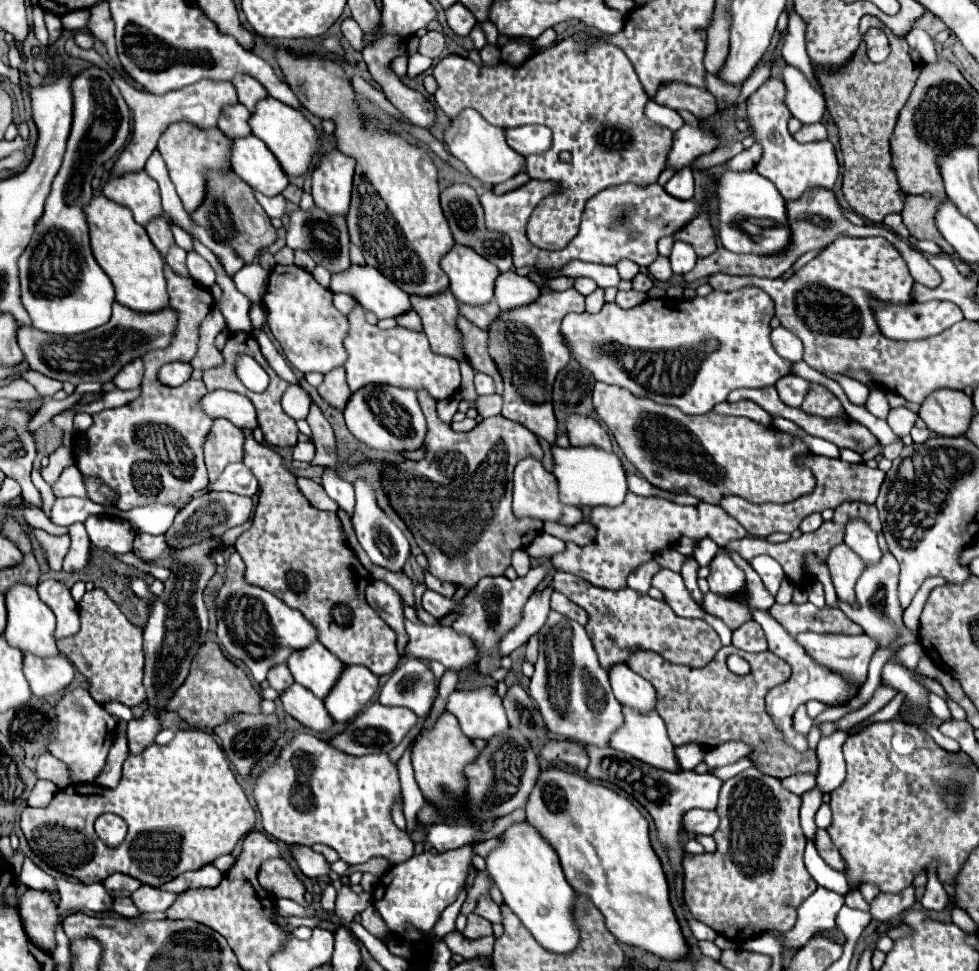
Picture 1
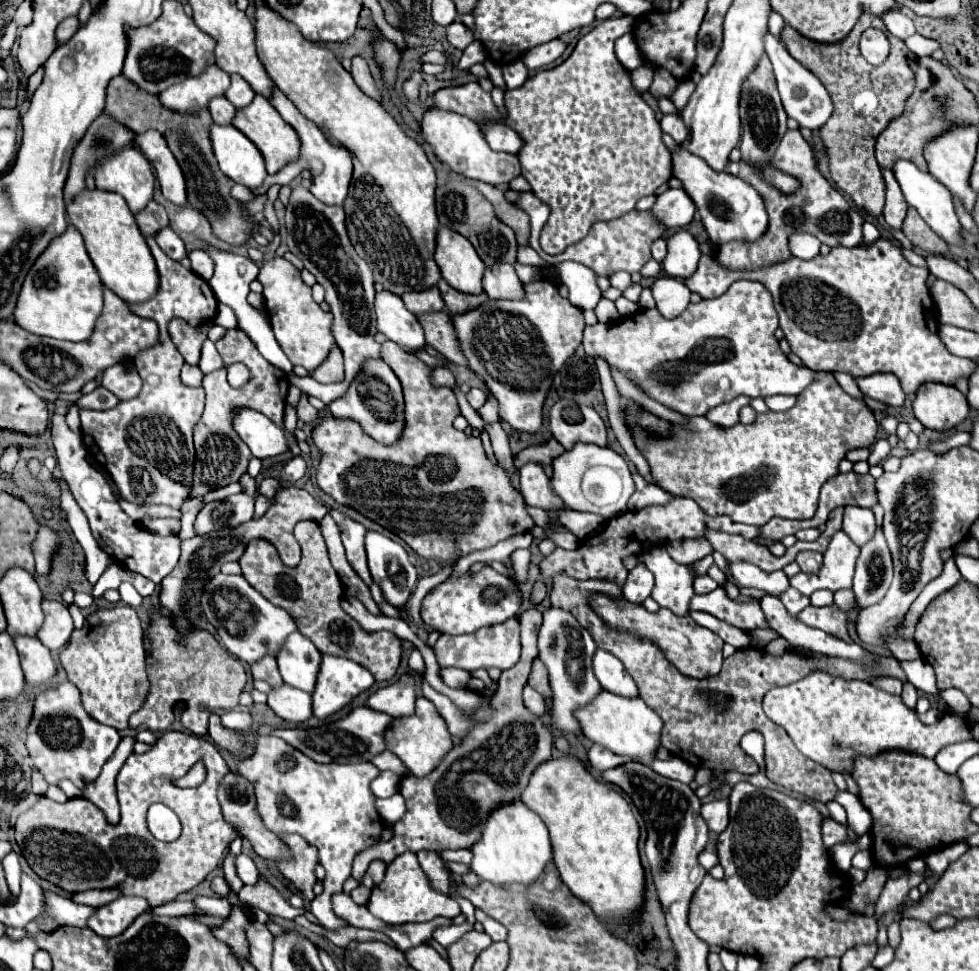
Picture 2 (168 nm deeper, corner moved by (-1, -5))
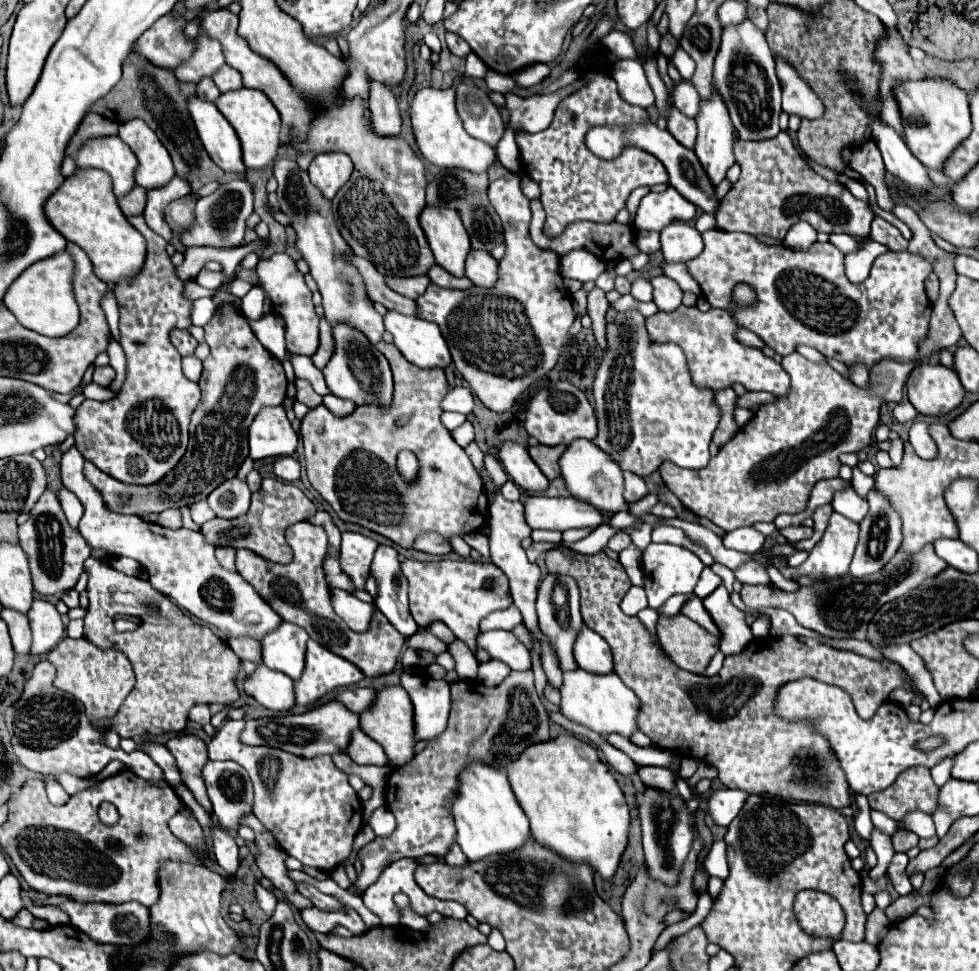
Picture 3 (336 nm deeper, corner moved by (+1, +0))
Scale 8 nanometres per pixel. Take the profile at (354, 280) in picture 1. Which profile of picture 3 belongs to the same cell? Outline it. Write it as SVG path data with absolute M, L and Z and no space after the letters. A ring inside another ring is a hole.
M388 312L384 318L386 330L394 336L396 348L418 368L448 368L452 362L448 344L440 334L438 324Z

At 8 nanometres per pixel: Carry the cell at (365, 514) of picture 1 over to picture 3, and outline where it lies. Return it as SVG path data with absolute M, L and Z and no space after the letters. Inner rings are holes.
M378 546L372 562L372 576L378 580L376 608L404 638L416 634L418 626L408 610L408 584L400 572L398 552L392 546Z

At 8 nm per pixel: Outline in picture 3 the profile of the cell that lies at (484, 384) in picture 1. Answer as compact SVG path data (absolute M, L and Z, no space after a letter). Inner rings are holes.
M456 386L452 388L446 398L442 400L442 410L444 412L460 412L460 414L470 414L474 408L474 396L468 388Z

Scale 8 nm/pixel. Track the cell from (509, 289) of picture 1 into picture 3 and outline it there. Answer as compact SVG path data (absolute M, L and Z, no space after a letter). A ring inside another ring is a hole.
M472 248L466 258L466 278L470 278L474 286L488 288L498 280L498 262L488 252Z

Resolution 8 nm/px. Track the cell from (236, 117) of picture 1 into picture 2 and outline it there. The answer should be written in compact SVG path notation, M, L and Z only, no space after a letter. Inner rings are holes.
M226 97L212 99L208 105L208 111L212 113L212 119L218 125L232 125L232 119L236 115L236 107Z

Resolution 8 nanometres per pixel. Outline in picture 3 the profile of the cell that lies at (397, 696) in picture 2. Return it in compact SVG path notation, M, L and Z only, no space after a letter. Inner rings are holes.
M346 688L346 690L340 690L334 700L338 700L340 704L344 704L346 708L350 708L350 712L364 712L372 700L376 696L376 690L372 688Z

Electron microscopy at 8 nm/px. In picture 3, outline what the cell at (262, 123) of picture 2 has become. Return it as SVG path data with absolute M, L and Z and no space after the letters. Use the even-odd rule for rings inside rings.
M240 88L234 92L224 92L220 98L214 102L216 108L222 112L222 116L232 124L236 130L240 144L242 144L242 160L246 168L264 168L276 160L276 150L280 146L280 116L274 104L270 104L268 96L264 96L258 90L250 88Z

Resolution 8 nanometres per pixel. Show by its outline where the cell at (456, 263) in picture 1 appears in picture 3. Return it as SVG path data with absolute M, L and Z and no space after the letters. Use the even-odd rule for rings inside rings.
M424 206L420 226L434 252L436 264L446 268L454 276L464 276L464 262L470 252L470 240L466 228L452 208Z

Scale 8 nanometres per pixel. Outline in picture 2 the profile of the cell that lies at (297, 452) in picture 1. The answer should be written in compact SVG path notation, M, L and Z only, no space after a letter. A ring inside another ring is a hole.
M298 455L298 457L294 457L294 459L290 459L286 463L286 467L282 469L282 477L280 479L284 483L292 483L292 481L298 481L304 473L306 473L306 461L304 461L302 455Z

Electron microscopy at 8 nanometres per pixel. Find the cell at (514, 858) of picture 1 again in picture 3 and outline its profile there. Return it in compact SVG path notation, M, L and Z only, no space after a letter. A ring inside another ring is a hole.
M470 762L458 774L458 782L458 798L450 808L450 816L456 826L456 842L468 860L514 852L530 838L530 822L514 798L506 772L484 762Z

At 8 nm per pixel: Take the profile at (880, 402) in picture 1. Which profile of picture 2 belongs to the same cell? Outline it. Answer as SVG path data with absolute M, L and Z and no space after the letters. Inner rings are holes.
M836 373L834 377L836 377L836 381L840 383L840 387L842 387L848 395L852 395L852 397L854 397L854 399L858 399L858 401L864 401L862 391L858 389L858 385L854 383L854 379L852 379L850 375L846 375L846 373Z

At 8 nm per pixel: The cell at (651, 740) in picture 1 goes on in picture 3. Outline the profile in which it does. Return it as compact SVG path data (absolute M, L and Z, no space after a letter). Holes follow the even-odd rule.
M576 668L574 672L564 672L564 684L562 684L562 704L560 704L560 712L572 720L578 722L594 732L598 732L600 736L608 736L612 732L622 734L622 736L630 736L638 726L636 726L636 718L638 718L638 698L634 696L634 692L614 674L592 674L586 672L582 668Z

